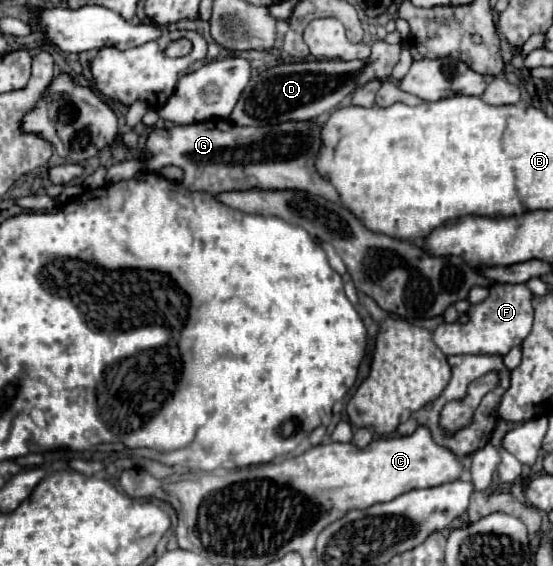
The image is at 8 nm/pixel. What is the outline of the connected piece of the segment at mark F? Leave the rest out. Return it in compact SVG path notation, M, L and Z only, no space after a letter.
M493 283L489 287L489 297L477 305L471 305L467 311L467 323L441 323L433 341L445 355L507 355L515 345L521 345L523 339L531 333L533 325L533 307L531 307L531 289L527 285L501 285Z

